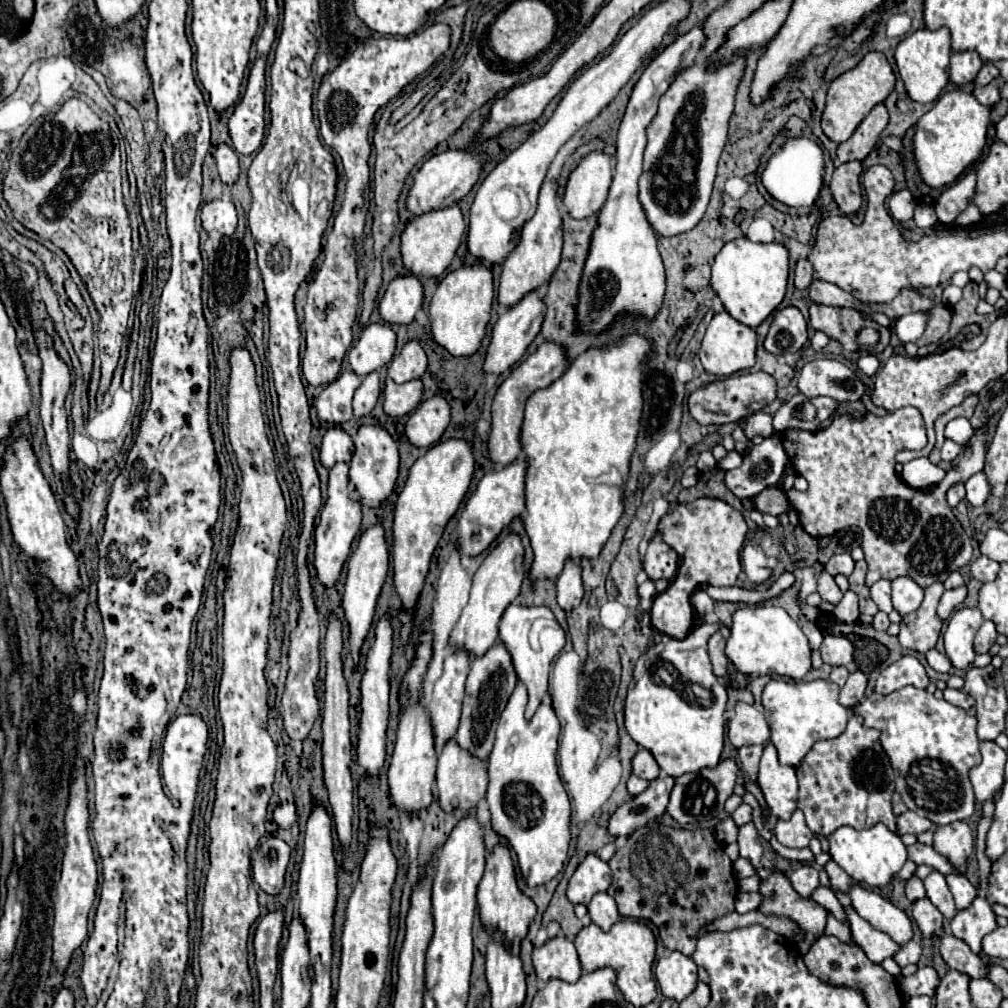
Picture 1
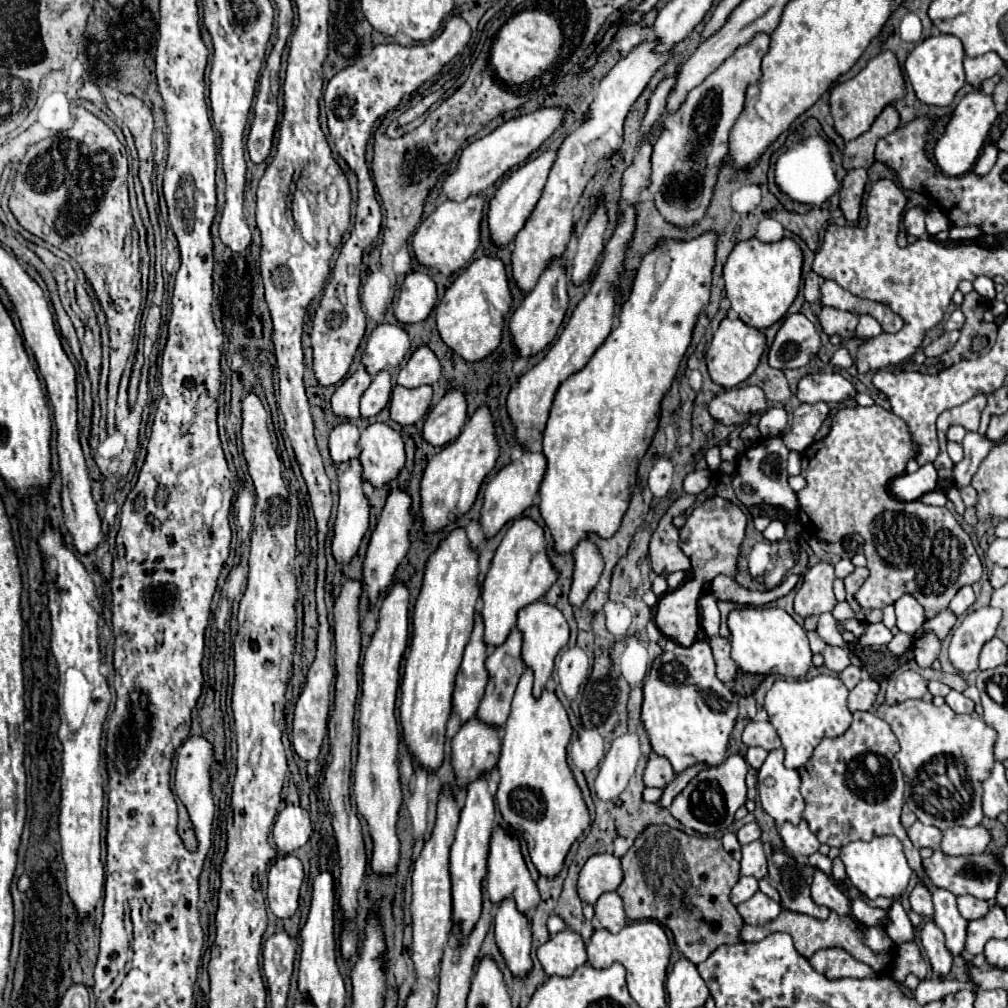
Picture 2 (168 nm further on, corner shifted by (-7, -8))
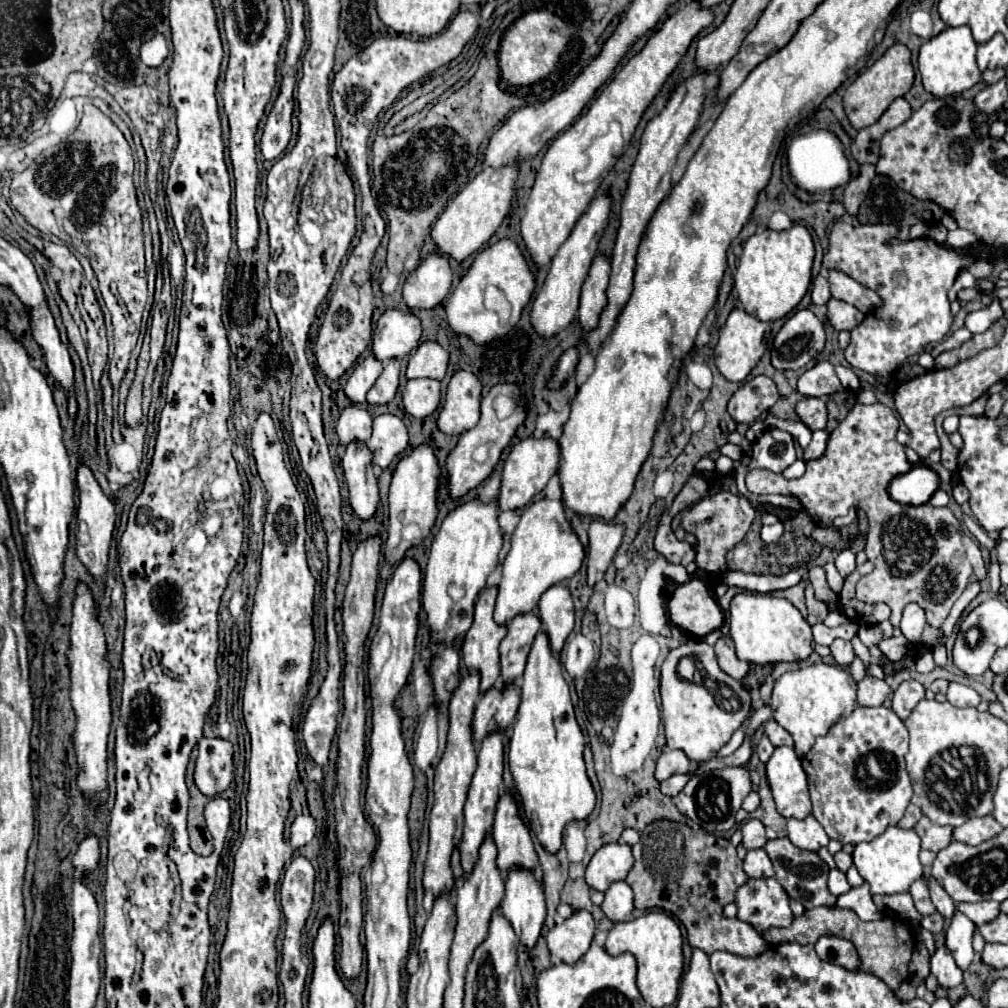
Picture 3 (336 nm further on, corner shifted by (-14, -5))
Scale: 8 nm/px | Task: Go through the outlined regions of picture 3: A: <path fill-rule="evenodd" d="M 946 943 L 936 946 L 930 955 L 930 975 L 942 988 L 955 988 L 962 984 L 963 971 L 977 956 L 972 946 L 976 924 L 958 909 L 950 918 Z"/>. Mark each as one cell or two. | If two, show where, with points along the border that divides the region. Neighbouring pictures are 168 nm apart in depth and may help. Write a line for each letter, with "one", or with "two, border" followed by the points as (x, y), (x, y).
A: two, border (946, 943), (945, 945), (955, 964), (962, 971)

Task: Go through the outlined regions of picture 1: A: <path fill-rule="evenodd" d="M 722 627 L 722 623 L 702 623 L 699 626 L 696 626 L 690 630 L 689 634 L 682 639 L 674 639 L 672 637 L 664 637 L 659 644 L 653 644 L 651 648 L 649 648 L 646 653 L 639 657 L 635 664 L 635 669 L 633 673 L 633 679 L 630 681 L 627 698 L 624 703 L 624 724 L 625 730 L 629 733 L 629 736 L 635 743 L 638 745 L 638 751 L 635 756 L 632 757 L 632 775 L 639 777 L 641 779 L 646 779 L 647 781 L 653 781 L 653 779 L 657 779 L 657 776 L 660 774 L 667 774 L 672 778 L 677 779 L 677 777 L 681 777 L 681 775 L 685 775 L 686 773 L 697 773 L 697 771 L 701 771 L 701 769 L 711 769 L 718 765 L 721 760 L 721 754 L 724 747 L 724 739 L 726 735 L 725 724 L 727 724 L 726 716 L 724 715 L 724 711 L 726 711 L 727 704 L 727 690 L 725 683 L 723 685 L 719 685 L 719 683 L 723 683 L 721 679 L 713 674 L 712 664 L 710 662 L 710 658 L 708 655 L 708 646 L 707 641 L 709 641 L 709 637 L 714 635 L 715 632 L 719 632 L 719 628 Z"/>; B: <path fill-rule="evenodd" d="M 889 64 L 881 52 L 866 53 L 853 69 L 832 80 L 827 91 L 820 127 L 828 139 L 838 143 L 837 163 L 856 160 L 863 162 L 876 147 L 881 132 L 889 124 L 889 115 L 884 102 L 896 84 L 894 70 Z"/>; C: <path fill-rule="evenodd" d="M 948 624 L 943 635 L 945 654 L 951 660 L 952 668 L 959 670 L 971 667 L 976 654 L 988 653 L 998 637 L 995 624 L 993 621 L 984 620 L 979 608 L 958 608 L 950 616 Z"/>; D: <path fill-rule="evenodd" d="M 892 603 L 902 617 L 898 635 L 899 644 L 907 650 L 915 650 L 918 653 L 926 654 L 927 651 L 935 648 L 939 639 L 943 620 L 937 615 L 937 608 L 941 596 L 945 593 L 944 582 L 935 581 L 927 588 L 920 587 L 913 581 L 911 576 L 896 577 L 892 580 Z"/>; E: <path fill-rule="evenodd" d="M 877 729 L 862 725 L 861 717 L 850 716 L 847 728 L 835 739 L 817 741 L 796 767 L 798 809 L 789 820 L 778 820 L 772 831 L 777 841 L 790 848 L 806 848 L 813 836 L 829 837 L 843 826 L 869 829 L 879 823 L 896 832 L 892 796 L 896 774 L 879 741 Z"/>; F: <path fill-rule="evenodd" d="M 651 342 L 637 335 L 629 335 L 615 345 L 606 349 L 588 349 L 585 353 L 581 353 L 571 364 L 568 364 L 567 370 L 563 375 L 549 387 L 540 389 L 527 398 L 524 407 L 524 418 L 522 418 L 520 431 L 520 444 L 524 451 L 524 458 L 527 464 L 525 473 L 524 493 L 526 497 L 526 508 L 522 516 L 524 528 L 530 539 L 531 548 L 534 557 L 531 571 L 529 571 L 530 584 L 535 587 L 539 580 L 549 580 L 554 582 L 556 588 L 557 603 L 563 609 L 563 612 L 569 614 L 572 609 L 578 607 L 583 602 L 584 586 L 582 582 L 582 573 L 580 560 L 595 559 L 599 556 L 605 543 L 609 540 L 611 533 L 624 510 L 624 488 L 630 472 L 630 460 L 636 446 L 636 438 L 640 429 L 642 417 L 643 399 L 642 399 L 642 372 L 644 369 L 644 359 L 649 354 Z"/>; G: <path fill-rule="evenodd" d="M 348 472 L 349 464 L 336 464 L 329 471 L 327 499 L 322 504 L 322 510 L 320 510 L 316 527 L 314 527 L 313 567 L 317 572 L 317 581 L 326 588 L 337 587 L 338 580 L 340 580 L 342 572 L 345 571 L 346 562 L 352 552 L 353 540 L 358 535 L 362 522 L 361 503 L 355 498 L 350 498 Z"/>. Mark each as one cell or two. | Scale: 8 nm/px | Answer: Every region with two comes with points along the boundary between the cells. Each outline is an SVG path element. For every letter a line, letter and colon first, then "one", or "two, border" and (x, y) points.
A: two, border (638, 746), (642, 746), (652, 756), (661, 772)
B: two, border (883, 103), (879, 102), (860, 121), (850, 136), (838, 144)
C: two, border (983, 619), (973, 637), (973, 648), (976, 653)
D: two, border (924, 588), (920, 605), (903, 616)
E: two, border (798, 807), (804, 817), (804, 821), (814, 835)
F: two, border (579, 560), (569, 559), (562, 567), (555, 582)
G: one

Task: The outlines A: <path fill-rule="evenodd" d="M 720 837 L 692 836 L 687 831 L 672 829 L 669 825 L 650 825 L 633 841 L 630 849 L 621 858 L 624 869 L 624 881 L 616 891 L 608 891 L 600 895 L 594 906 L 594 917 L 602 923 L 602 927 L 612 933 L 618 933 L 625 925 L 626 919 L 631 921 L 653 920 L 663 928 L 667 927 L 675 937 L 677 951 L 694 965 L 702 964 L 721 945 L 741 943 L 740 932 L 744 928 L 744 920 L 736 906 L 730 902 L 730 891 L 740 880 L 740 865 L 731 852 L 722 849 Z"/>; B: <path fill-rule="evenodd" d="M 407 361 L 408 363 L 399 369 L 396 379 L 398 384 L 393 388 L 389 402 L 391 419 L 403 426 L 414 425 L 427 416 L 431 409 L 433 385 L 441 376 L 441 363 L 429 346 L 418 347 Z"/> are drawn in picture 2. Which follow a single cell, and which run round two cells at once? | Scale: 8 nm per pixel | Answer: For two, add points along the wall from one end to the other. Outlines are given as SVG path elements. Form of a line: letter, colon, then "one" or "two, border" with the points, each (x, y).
A: two, border (616, 891), (622, 901), (627, 918)
B: two, border (398, 384), (409, 388), (420, 384), (430, 384), (432, 386)

